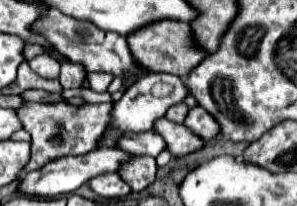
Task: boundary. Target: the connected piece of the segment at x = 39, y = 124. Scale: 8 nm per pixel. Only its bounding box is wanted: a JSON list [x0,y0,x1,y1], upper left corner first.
[16,102,112,170]

